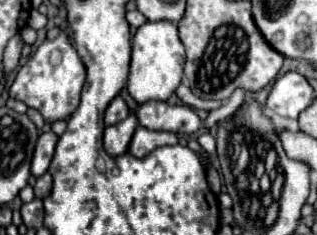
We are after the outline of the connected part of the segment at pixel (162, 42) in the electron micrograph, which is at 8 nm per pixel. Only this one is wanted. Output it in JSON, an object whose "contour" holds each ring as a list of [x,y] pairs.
{"contour":[[[147,21],[141,25],[131,41],[131,71],[127,91],[137,101],[167,101],[169,95],[177,89],[183,77],[185,65],[185,47],[179,39],[177,23],[173,21]]]}

